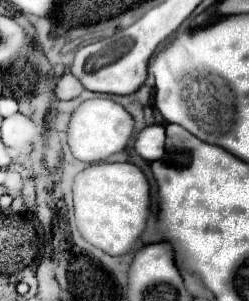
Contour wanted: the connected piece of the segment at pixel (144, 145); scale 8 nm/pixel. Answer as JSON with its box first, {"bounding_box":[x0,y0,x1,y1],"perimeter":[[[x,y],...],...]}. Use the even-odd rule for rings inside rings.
{"bounding_box":[135,124,167,162],"perimeter":[[[159,124],[153,126],[145,126],[137,138],[135,138],[135,152],[153,162],[153,160],[163,160],[167,158],[167,150],[165,150],[165,128]]]}

